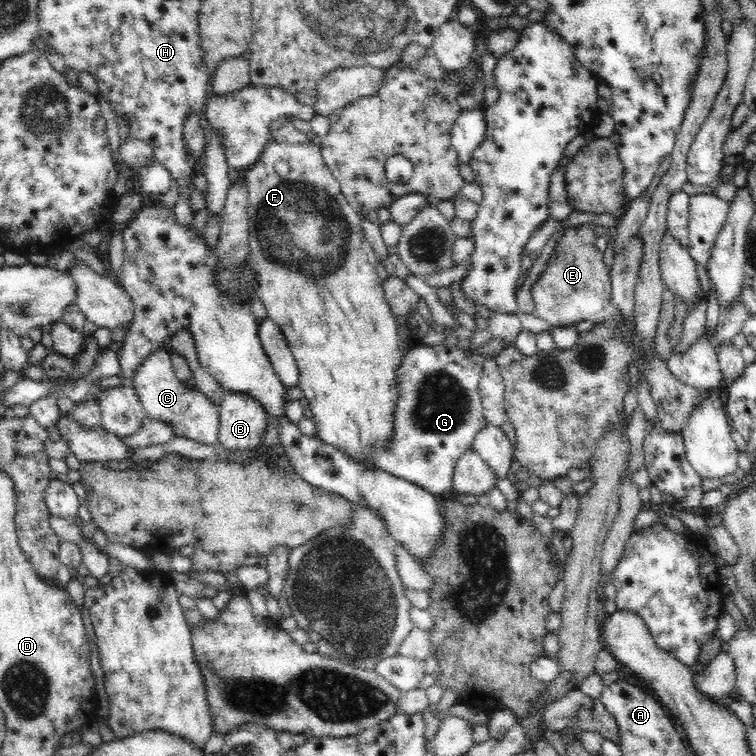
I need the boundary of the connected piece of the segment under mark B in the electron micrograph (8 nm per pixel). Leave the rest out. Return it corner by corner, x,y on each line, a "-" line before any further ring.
226,391
219,407
218,443
222,444
223,454
234,453
235,450
258,452
267,432
267,414
264,407
255,398
239,392

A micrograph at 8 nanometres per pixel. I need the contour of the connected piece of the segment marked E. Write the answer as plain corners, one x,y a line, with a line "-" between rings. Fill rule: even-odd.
596,225
568,228
556,244
545,270
532,284
534,313
553,327
568,327
582,320
590,320
596,326
618,316
618,309
612,303
611,276
602,261
602,252
594,245
598,236
593,232
593,226

